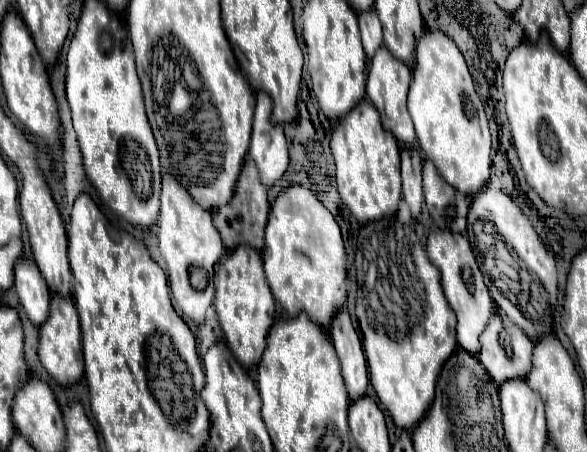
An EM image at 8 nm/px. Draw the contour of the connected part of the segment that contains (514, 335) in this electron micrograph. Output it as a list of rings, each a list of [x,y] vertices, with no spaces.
[[[496,312],[490,318],[490,324],[486,326],[486,330],[480,336],[480,344],[482,344],[482,350],[480,350],[480,356],[478,356],[480,364],[486,368],[486,372],[490,374],[490,378],[496,384],[502,384],[502,382],[514,380],[514,378],[524,378],[530,372],[534,344],[530,342],[530,338],[522,330],[518,330],[518,326],[514,326],[506,318],[506,314]]]

